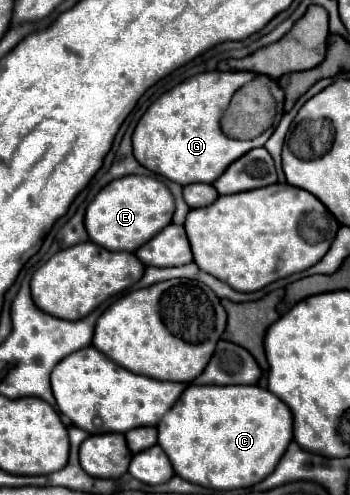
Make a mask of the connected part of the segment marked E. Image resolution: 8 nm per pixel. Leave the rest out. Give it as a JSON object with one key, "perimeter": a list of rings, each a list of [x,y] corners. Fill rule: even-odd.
{"perimeter":[[[129,174],[109,182],[87,206],[85,228],[89,240],[107,250],[135,252],[143,242],[149,242],[163,226],[167,226],[175,212],[175,198],[171,190],[155,176]]]}

